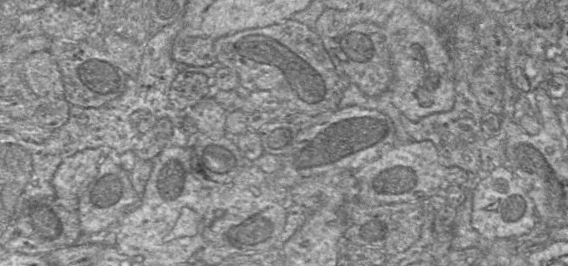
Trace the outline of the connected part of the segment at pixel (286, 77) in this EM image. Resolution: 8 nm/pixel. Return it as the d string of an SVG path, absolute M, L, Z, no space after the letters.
M288 19L264 28L247 29L214 40L217 63L232 69L239 77L240 86L250 92L269 91L281 102L280 107L296 108L299 112L319 114L338 110L348 87L345 76L333 64L323 42L314 29Z

